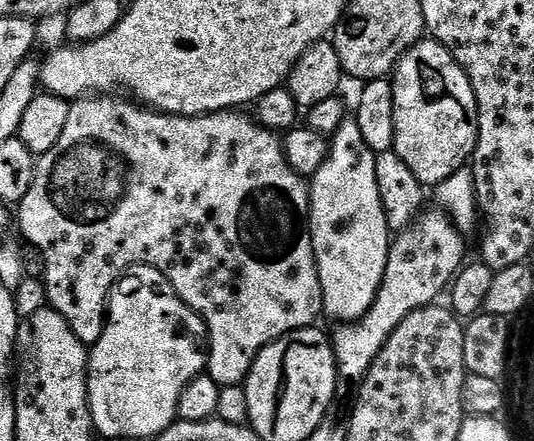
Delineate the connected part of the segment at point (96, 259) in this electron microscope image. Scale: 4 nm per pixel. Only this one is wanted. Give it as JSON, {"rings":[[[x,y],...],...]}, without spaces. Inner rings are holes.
{"rings":[[[91,97],[95,99],[80,98],[78,101],[72,102],[67,109],[67,120],[65,121],[65,129],[59,138],[59,145],[57,154],[54,156],[55,164],[51,167],[51,155],[38,156],[35,164],[35,179],[31,182],[29,193],[25,193],[22,203],[18,204],[17,211],[19,211],[19,227],[23,230],[23,235],[35,247],[40,247],[43,250],[43,267],[44,271],[41,272],[42,278],[45,280],[47,288],[47,302],[50,310],[56,311],[61,317],[65,317],[67,324],[75,331],[75,336],[79,338],[85,345],[93,345],[101,337],[103,332],[103,325],[105,322],[105,312],[109,302],[109,296],[113,286],[113,275],[111,279],[111,266],[114,265],[118,259],[135,259],[131,261],[146,261],[159,270],[167,278],[168,283],[171,285],[172,291],[178,295],[181,301],[185,301],[190,307],[203,318],[203,325],[205,328],[205,339],[209,344],[209,350],[205,355],[205,371],[206,374],[213,377],[213,381],[218,383],[220,387],[237,387],[246,380],[247,375],[251,371],[252,365],[255,363],[255,358],[259,355],[260,351],[267,346],[268,343],[276,340],[281,335],[287,334],[288,331],[297,331],[301,327],[310,327],[316,322],[315,311],[320,310],[321,307],[321,292],[319,289],[319,274],[315,268],[315,254],[311,248],[310,238],[305,234],[305,223],[301,218],[301,208],[308,202],[309,187],[305,182],[304,176],[291,168],[290,162],[285,154],[284,144],[281,142],[280,136],[274,130],[268,129],[262,125],[255,125],[255,128],[246,129],[242,125],[243,119],[239,115],[215,115],[216,113],[202,113],[194,117],[186,115],[175,115],[168,113],[160,113],[155,109],[148,109],[143,105],[136,105],[134,102],[126,103],[123,99],[107,99],[111,97]]]}

